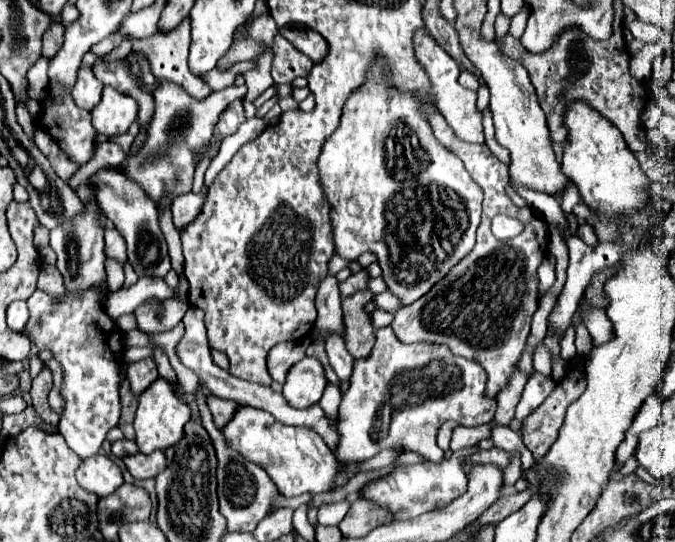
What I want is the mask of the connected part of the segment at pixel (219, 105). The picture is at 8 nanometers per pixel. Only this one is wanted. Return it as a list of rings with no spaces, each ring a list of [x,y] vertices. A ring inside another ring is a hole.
[[[160,81],[162,85],[156,89],[154,99],[156,99],[156,111],[154,119],[146,131],[146,141],[134,155],[126,155],[126,159],[118,165],[118,171],[122,175],[130,177],[136,181],[142,191],[148,195],[150,201],[160,209],[162,199],[170,197],[170,203],[192,191],[192,179],[194,179],[194,169],[196,169],[196,159],[198,151],[202,151],[218,123],[218,115],[226,109],[228,103],[232,103],[238,97],[244,97],[246,87],[228,87],[218,93],[210,93],[206,99],[198,101],[192,99],[182,87],[170,81]]]

